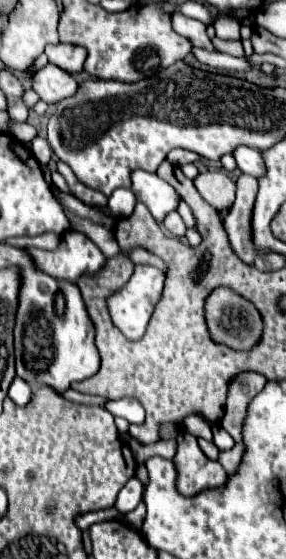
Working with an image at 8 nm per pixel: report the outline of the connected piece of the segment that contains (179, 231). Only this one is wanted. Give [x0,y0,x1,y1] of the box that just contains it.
[164,211,186,237]

